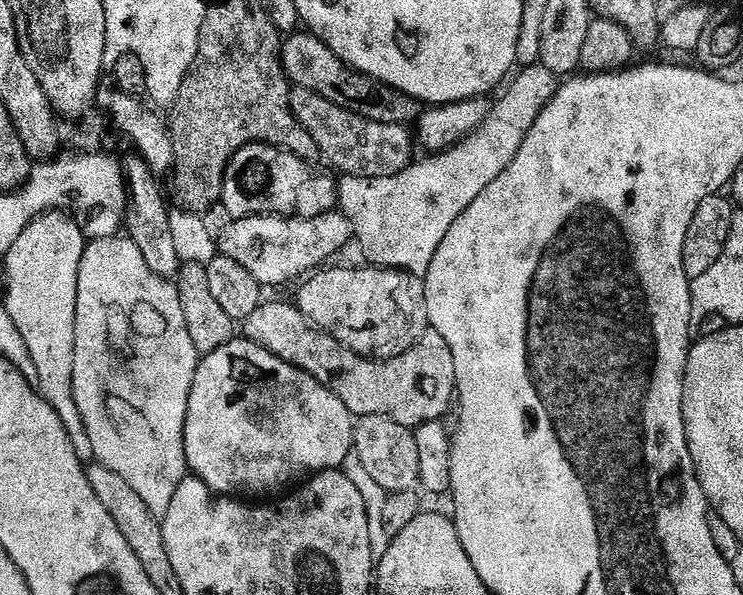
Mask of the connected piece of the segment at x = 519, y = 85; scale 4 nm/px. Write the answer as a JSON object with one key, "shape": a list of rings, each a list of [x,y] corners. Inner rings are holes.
{"shape":[[[535,66],[536,68],[519,69],[520,77],[516,81],[513,79],[511,83],[503,89],[504,97],[497,104],[491,105],[488,117],[484,119],[483,124],[458,144],[453,144],[450,148],[445,148],[443,152],[425,155],[425,160],[417,159],[408,165],[406,170],[402,170],[398,174],[390,178],[358,178],[357,176],[344,176],[342,183],[338,188],[338,208],[342,213],[347,227],[350,229],[351,235],[354,237],[354,244],[360,247],[360,252],[365,256],[369,265],[377,268],[395,268],[405,274],[413,272],[416,278],[423,278],[428,273],[430,262],[434,258],[434,254],[438,250],[438,246],[442,242],[442,238],[446,238],[446,234],[450,230],[450,226],[454,226],[454,222],[465,210],[470,206],[470,202],[474,202],[474,198],[478,198],[478,194],[482,194],[482,190],[486,190],[486,186],[490,186],[490,182],[494,182],[498,178],[498,174],[502,174],[510,166],[510,162],[518,154],[518,150],[522,146],[522,142],[526,138],[526,134],[534,126],[534,122],[542,114],[542,110],[552,101],[552,97],[558,91],[558,78],[550,70],[546,70],[543,66]]]}

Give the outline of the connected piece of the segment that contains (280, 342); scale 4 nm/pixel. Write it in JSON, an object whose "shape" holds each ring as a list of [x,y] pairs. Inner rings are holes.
{"shape":[[[295,303],[253,307],[242,320],[242,326],[245,339],[261,344],[270,354],[313,376],[344,403],[353,417],[381,416],[415,430],[420,424],[441,419],[448,403],[453,403],[454,358],[450,346],[446,346],[437,332],[429,331],[421,340],[419,337],[401,356],[377,362],[356,355],[328,333],[309,324]]]}

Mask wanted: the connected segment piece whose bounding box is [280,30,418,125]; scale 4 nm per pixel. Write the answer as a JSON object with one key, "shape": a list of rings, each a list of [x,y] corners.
{"shape":[[[301,30],[297,36],[292,36],[288,41],[283,41],[280,48],[280,62],[284,65],[284,74],[296,88],[305,88],[346,110],[355,116],[367,120],[377,120],[380,124],[407,125],[408,112],[415,113],[418,108],[417,101],[409,100],[393,88],[385,88],[375,80],[369,80],[342,63],[338,57],[325,46],[317,36]]]}

